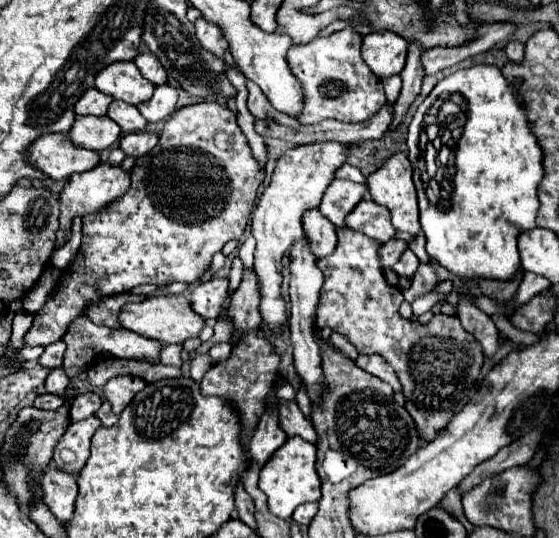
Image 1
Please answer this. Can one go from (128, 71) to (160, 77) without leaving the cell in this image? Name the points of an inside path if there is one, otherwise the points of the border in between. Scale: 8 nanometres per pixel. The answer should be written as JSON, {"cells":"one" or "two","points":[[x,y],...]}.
{"cells":"two","points":[[134,61],[140,69],[142,76],[155,85]]}

